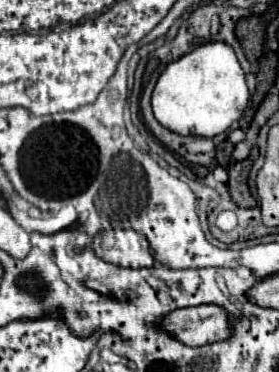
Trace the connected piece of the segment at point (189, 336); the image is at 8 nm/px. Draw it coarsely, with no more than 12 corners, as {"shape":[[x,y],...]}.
{"shape":[[217,305],[175,309],[159,327],[189,347],[231,335]]}

